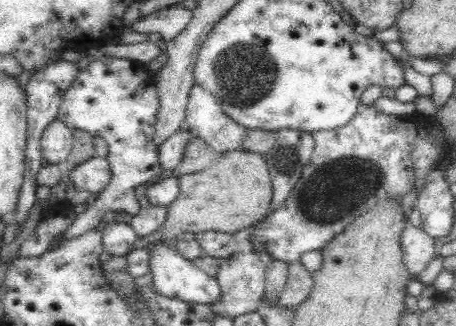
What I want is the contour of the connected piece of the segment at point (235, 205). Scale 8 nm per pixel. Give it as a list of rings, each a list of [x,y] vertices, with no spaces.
[[[243,150],[222,153],[211,161],[203,170],[179,176],[179,194],[170,205],[166,206],[166,215],[162,225],[147,236],[138,237],[133,248],[144,248],[147,243],[159,239],[172,240],[184,232],[221,231],[234,234],[238,230],[256,226],[270,214],[270,200],[273,196],[273,184],[264,155]]]

